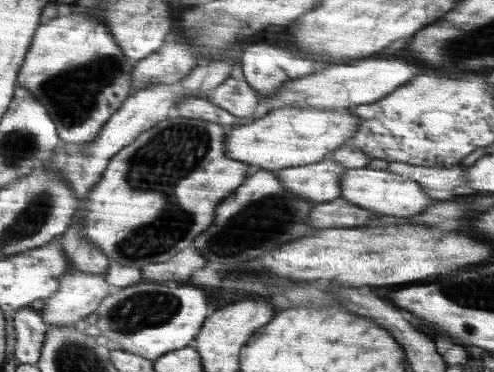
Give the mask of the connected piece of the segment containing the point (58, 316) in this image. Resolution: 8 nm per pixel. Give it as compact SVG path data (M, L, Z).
M73 270L62 278L61 290L55 296L47 299L41 317L53 326L70 326L79 323L81 319L85 320L89 315L97 313L105 299L120 290L119 287L108 283L106 275Z

